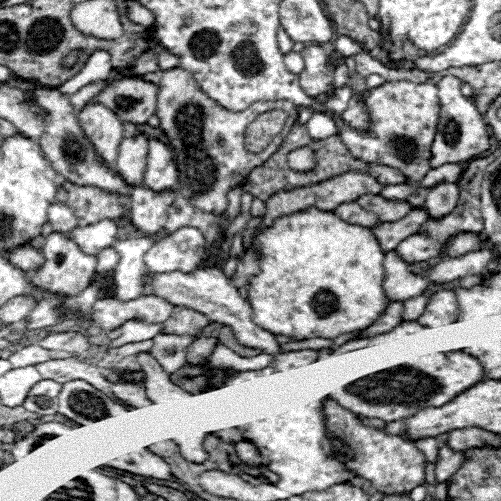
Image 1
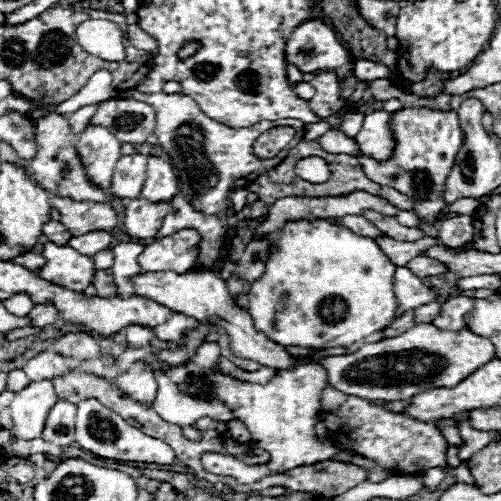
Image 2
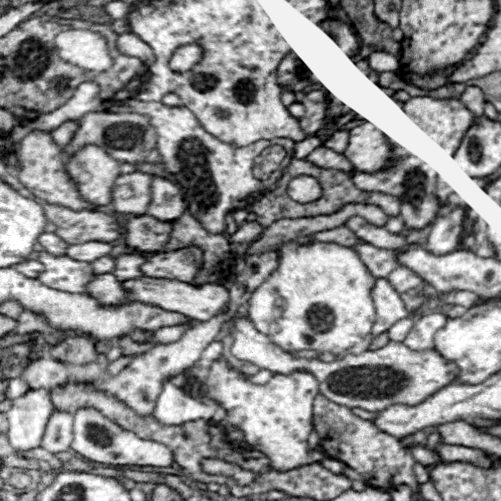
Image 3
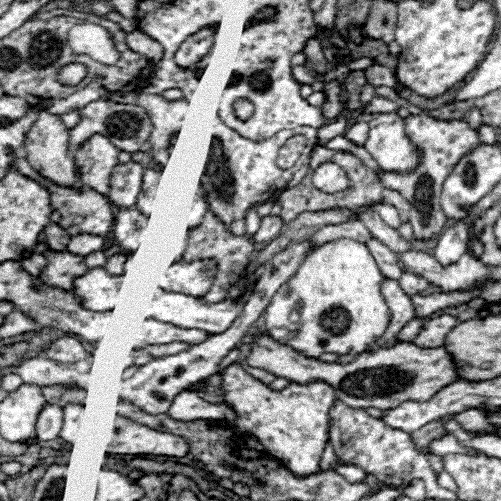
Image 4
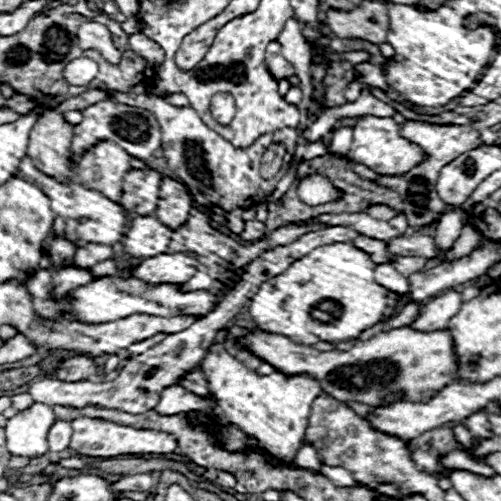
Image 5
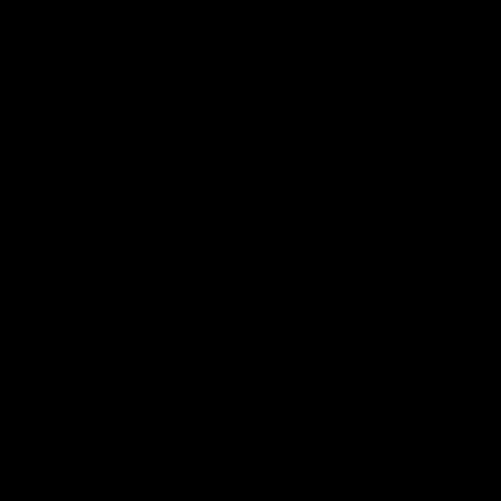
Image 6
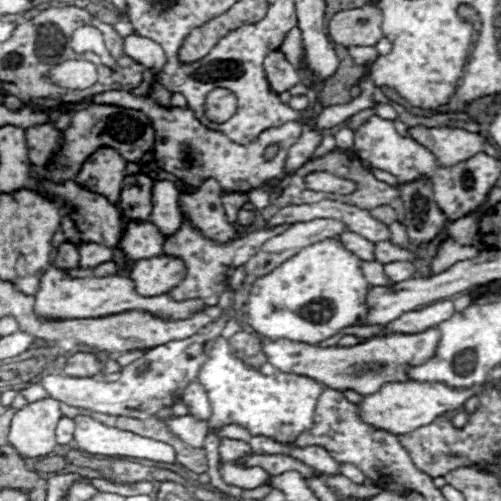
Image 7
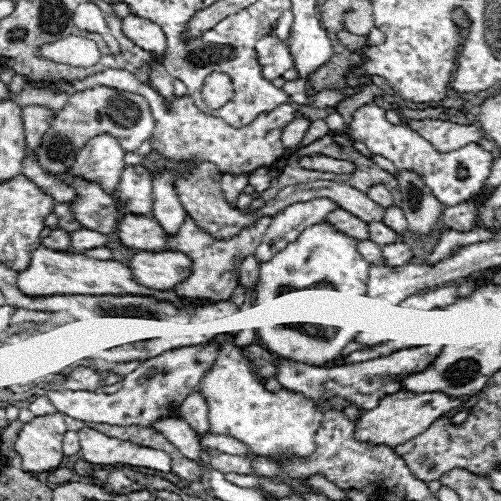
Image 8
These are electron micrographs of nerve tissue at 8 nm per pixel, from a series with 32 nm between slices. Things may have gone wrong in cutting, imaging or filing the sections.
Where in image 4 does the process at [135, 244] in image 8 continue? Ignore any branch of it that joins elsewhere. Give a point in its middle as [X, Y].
[133, 232]

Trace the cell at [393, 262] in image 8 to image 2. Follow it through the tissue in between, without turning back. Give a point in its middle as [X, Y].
[424, 266]

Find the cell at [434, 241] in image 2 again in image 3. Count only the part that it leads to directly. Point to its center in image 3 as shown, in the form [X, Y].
[382, 262]

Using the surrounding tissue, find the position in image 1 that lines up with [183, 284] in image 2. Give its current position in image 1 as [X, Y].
[188, 283]

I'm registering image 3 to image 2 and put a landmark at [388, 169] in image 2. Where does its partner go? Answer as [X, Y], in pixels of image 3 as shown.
[378, 173]

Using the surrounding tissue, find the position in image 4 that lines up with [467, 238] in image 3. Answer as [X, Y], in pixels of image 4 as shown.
[472, 247]

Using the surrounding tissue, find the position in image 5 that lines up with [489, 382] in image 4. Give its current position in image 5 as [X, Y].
[497, 379]

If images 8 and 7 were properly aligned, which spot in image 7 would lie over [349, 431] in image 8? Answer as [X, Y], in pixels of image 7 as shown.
[348, 411]

